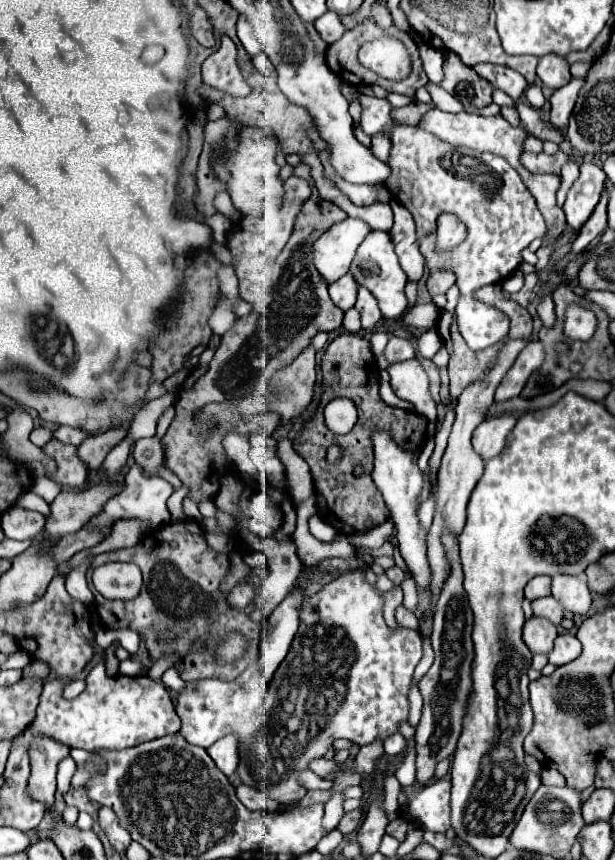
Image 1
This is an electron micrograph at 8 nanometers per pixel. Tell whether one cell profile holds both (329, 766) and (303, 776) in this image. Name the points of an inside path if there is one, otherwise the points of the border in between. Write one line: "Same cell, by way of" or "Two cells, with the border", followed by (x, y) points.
Two cells, with the border (308, 768), (310, 768), (312, 771), (314, 771), (314, 773), (316, 773), (316, 775), (319, 775), (320, 777), (332, 778)

